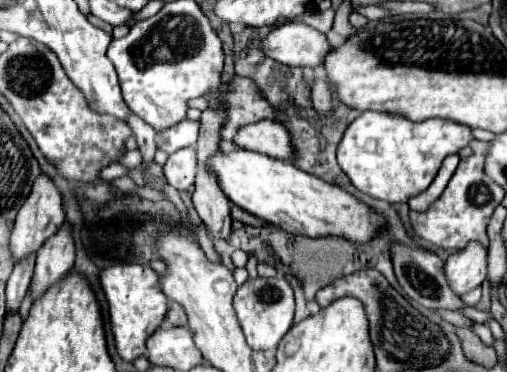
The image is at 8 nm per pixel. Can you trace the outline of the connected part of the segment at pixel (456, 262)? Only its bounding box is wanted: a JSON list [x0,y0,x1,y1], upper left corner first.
[446,242,488,294]

